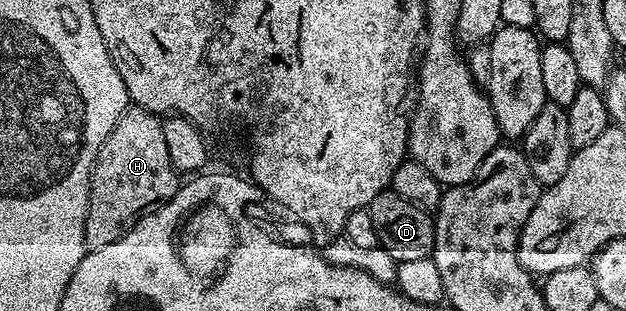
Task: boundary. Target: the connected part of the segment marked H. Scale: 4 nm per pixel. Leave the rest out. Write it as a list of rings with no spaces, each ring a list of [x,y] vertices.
[[[129,107],[127,112],[118,118],[110,138],[102,142],[96,155],[96,164],[92,168],[92,183],[88,185],[88,217],[84,231],[84,247],[89,252],[102,250],[110,242],[118,242],[144,216],[157,212],[180,188],[182,183],[176,167],[170,162],[166,151],[166,137],[162,134],[162,120],[157,113],[147,112],[145,108]]]

